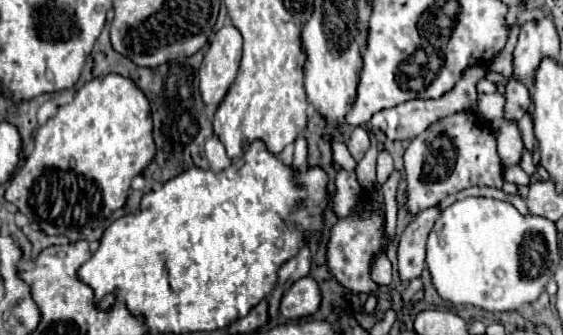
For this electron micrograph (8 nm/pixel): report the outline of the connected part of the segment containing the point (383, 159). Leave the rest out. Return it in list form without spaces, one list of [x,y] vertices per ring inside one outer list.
[[[381,152],[377,158],[377,180],[379,180],[379,184],[383,184],[391,172],[393,172],[393,158],[389,152]]]

